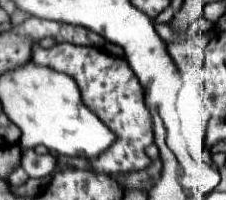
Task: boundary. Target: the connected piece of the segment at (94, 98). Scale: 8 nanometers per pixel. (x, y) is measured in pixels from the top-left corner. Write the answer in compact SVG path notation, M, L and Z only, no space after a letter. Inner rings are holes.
M33 42L31 60L37 66L45 66L45 68L69 74L79 84L85 104L113 132L117 132L117 144L113 144L113 148L109 148L109 152L105 152L105 156L99 156L99 160L91 162L97 172L101 172L101 174L137 172L137 170L145 170L151 166L151 158L147 156L145 148L149 144L153 144L153 140L155 140L153 120L151 120L151 112L145 104L145 92L125 58L111 56L93 46L75 46L69 42L61 42L61 44L55 44L53 48L43 48L39 42Z

